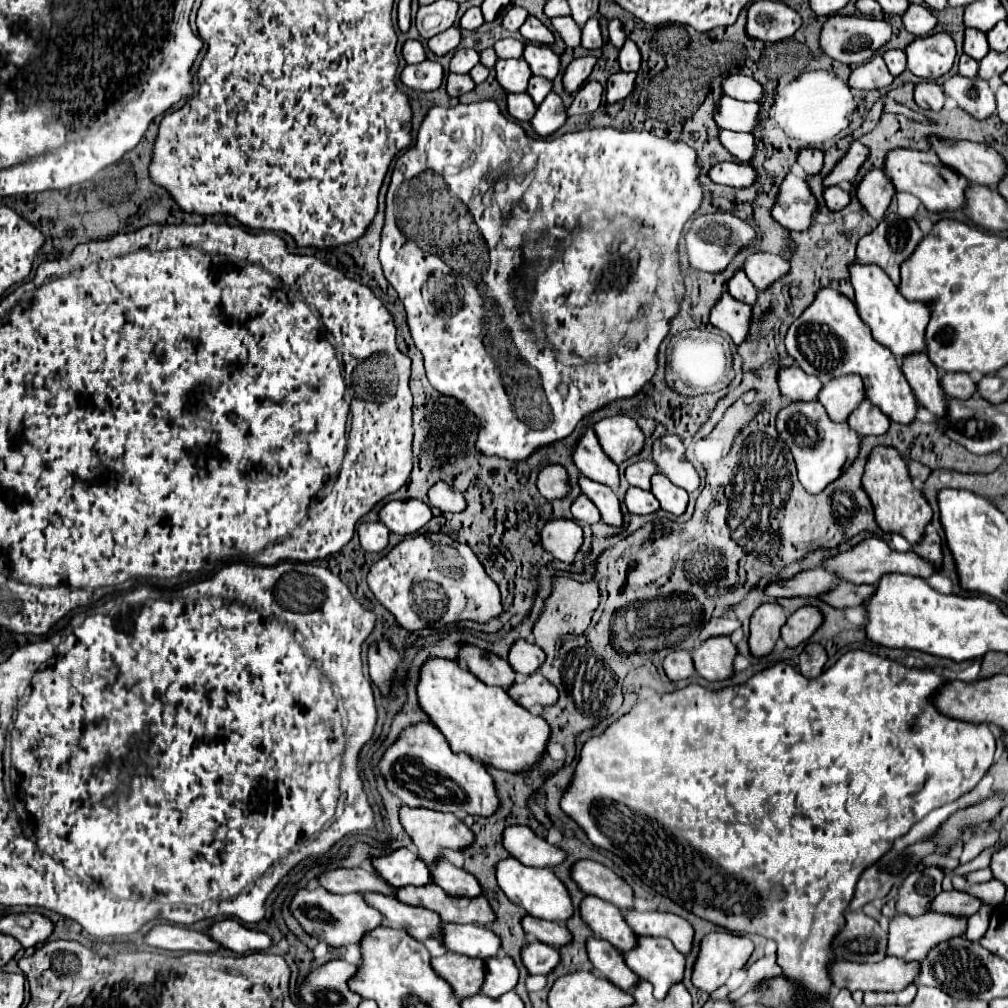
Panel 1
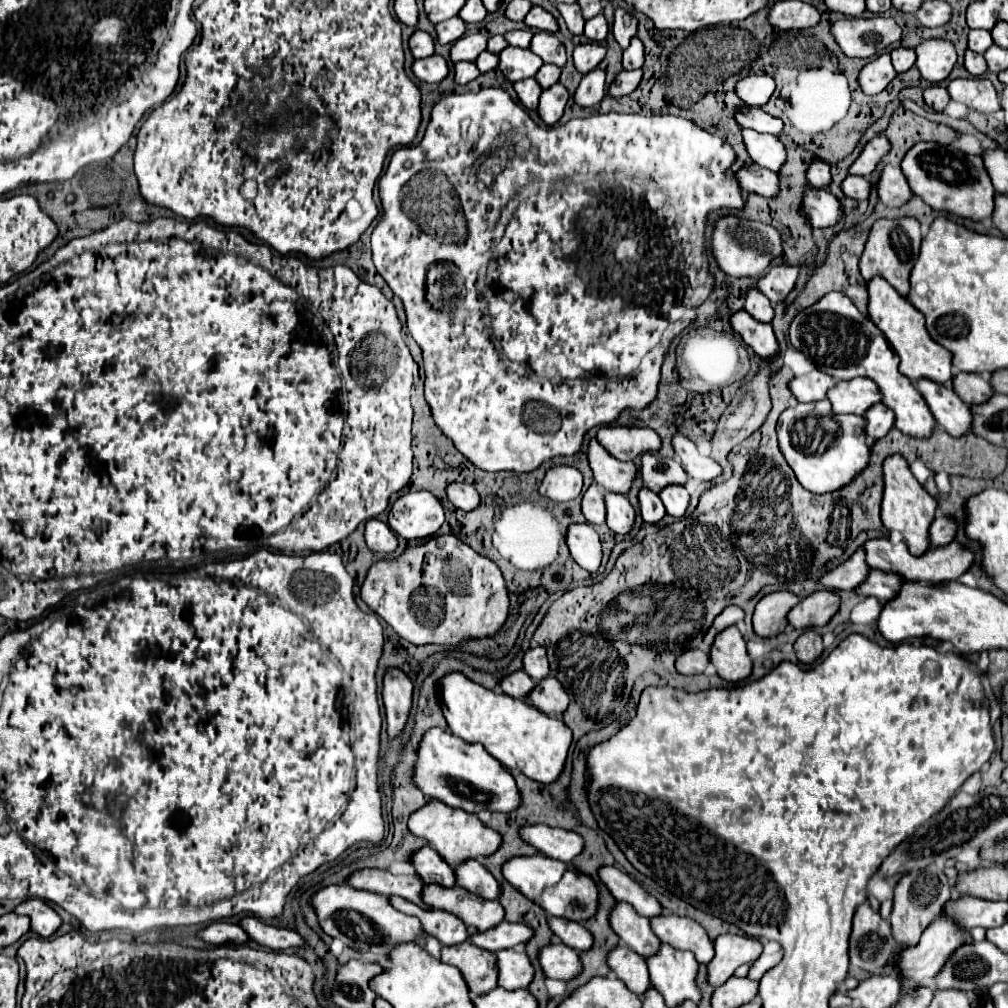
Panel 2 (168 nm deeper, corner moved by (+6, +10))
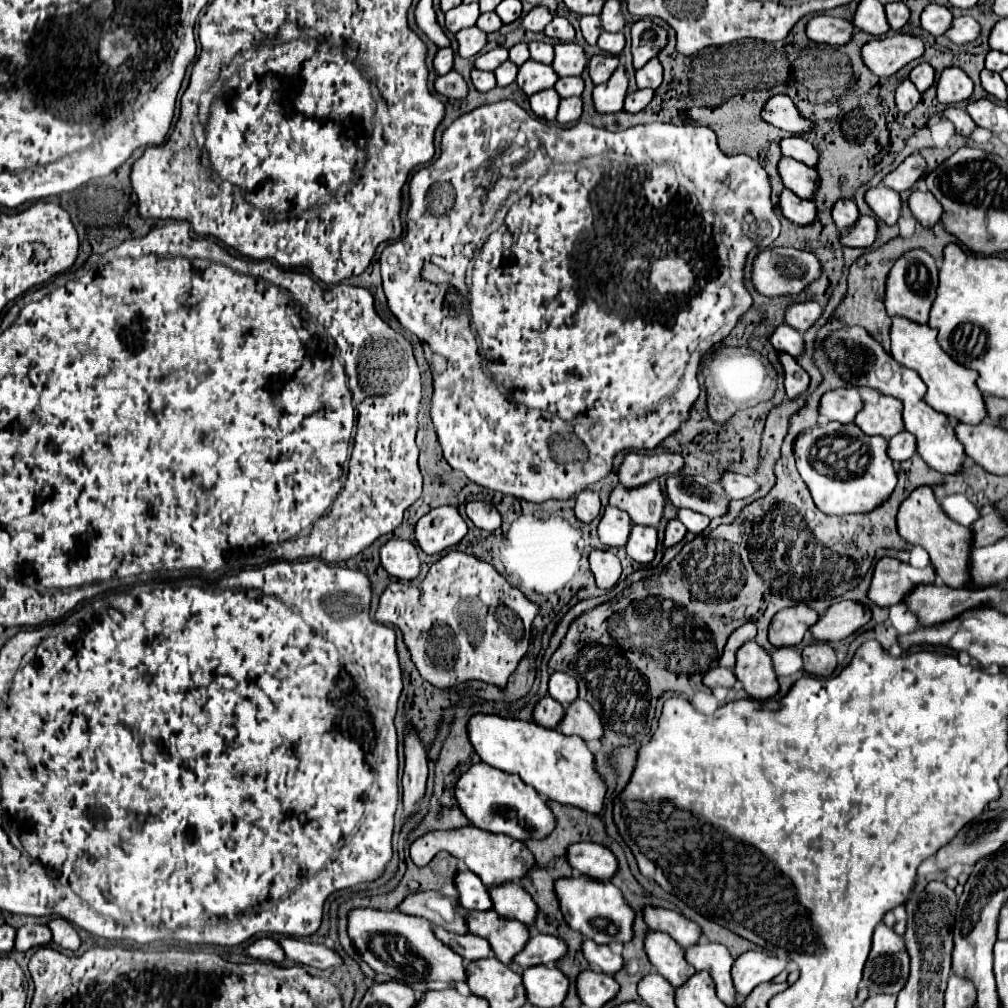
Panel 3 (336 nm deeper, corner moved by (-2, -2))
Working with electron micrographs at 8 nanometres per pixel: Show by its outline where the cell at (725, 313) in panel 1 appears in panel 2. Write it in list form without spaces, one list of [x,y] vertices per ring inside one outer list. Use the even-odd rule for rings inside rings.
[[[744,310],[730,314],[730,326],[742,336],[742,340],[762,358],[772,358],[778,352],[778,342],[770,324],[762,324],[756,318],[750,318]]]

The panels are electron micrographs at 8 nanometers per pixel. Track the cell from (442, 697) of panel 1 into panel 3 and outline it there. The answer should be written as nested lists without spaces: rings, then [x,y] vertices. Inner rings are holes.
[[[476,714],[468,722],[468,736],[482,758],[482,762],[518,774],[522,782],[534,786],[542,796],[548,800],[576,806],[590,814],[600,814],[606,796],[606,782],[598,774],[594,766],[594,754],[586,746],[586,742],[578,736],[564,736],[558,730],[550,730],[538,724],[512,720],[512,718],[498,718],[498,716],[484,716]]]

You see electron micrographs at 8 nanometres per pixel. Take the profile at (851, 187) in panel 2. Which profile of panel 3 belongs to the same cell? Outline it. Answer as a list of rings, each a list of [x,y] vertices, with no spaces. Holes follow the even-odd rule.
[[[878,186],[878,188],[870,188],[866,192],[866,202],[868,206],[874,210],[874,214],[884,220],[886,224],[896,224],[900,218],[900,210],[902,210],[902,198],[898,192],[890,190],[888,186]]]

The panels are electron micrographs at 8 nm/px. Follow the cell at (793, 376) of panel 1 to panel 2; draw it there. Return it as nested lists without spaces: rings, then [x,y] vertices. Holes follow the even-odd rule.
[[[812,370],[804,376],[794,376],[790,380],[790,392],[796,396],[798,402],[812,402],[812,400],[824,400],[828,388],[832,388],[836,380],[820,370]]]

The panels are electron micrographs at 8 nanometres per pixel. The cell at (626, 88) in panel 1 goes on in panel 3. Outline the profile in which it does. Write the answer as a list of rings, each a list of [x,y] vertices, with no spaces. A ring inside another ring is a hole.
[[[646,88],[646,90],[636,90],[636,92],[632,92],[632,94],[626,96],[624,110],[636,114],[636,112],[644,110],[644,108],[650,104],[652,96],[654,96],[654,90],[650,90],[650,88]]]

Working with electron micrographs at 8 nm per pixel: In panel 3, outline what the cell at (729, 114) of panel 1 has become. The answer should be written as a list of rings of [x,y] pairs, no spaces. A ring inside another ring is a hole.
[[[790,136],[790,138],[784,138],[780,142],[782,146],[782,154],[788,156],[788,158],[794,158],[810,168],[816,168],[818,164],[818,150],[808,142],[804,140],[802,136]]]

